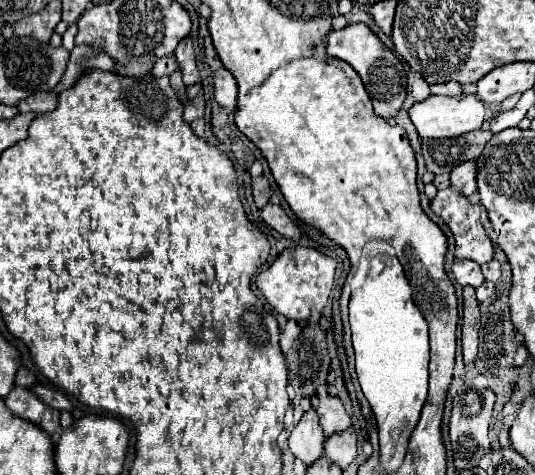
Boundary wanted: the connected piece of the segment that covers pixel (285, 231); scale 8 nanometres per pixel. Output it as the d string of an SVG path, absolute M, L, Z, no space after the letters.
M265 204L265 208L261 210L261 218L267 226L271 226L273 230L277 230L283 238L289 240L299 240L301 238L301 230L297 228L297 224L285 214L285 210L277 204Z

